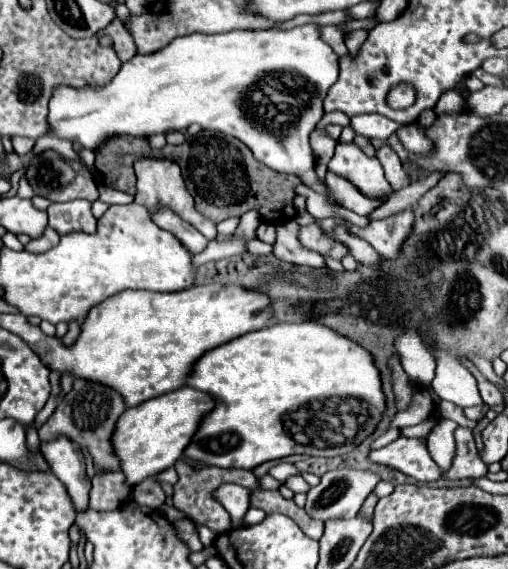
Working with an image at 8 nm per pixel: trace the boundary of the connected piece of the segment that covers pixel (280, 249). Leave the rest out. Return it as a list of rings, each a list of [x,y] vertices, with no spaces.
[[[296,221],[276,225],[276,245],[272,245],[274,255],[282,261],[296,263],[296,265],[324,267],[324,259],[320,253],[314,253],[302,247],[298,239],[298,231],[300,231],[300,225]]]

